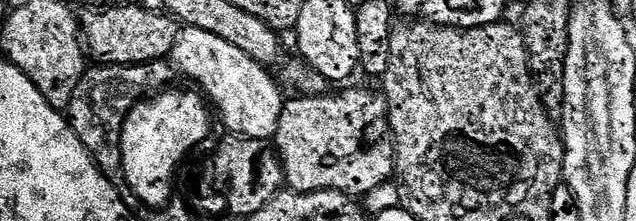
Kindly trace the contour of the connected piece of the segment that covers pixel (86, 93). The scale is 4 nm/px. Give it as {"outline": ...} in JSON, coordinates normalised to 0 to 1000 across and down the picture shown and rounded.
{"outline":[[[255,271],[234,276],[231,294],[157,294],[151,312],[140,308],[123,376],[110,480],[110,561],[165,783],[190,778],[189,633],[198,538],[217,462],[256,389],[252,380],[272,312],[264,290],[263,271]]]}

